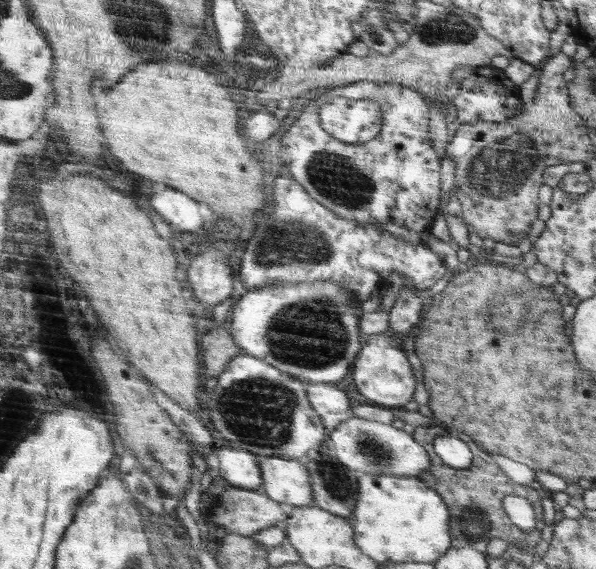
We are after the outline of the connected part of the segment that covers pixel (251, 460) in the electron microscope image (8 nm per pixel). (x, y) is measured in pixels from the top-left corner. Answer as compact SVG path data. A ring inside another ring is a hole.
M223 447L217 451L216 469L231 487L255 490L264 483L259 456L245 449Z

